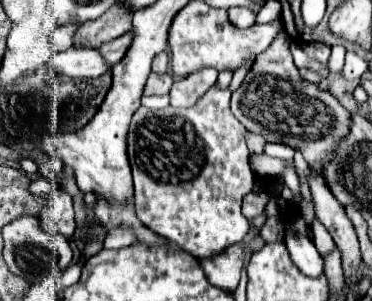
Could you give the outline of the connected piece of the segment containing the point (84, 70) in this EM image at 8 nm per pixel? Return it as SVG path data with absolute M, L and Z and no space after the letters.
M68 48L64 52L54 54L52 68L58 76L64 78L96 78L108 70L98 50L88 48Z

